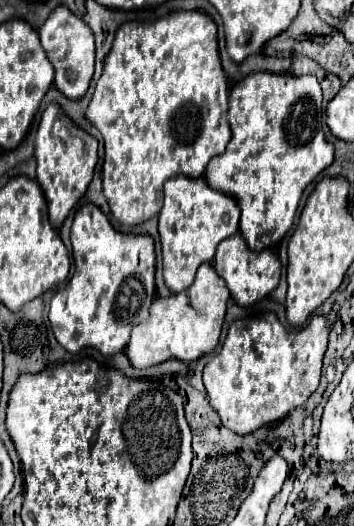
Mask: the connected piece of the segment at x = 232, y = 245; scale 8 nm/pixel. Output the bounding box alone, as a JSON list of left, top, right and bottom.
[214,232,282,306]

